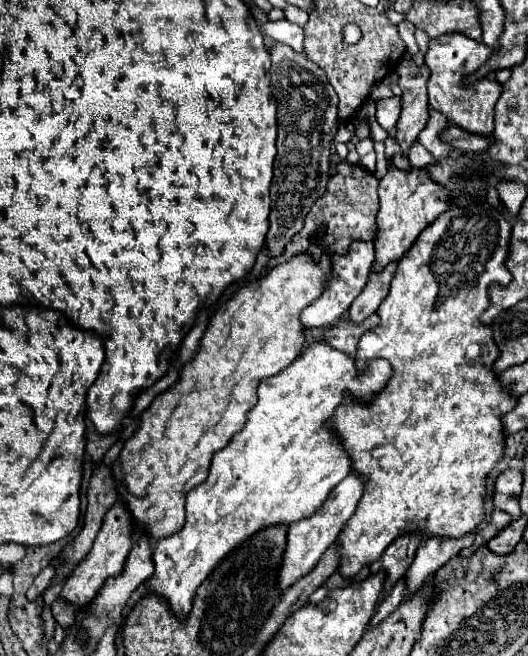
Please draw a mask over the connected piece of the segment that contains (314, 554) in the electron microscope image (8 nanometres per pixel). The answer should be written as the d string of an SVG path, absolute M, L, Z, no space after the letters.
M350 474L330 492L328 500L322 504L322 508L316 514L290 524L288 536L286 536L286 550L282 554L282 564L278 570L278 586L282 590L288 590L294 582L298 582L298 578L302 578L310 570L314 570L314 566L318 564L322 554L336 542L338 532L342 530L342 526L348 522L348 518L354 514L354 510L358 506L362 488L364 488L364 480L356 474Z

